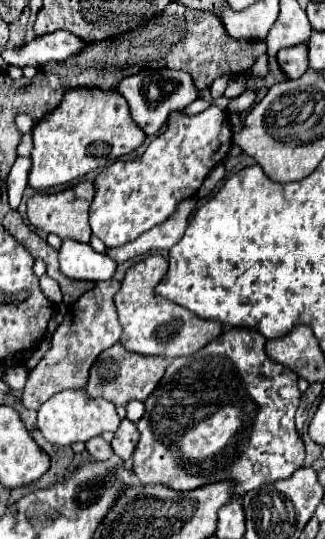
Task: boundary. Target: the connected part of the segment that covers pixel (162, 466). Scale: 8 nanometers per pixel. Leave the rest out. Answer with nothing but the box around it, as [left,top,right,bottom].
[132,328,306,500]

